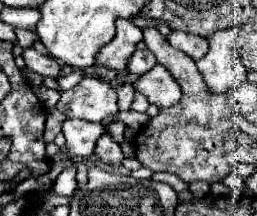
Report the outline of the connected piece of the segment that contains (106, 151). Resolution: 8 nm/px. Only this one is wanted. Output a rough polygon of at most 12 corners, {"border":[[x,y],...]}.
{"border":[[108,131],[100,135],[96,159],[120,165],[124,155]]}

